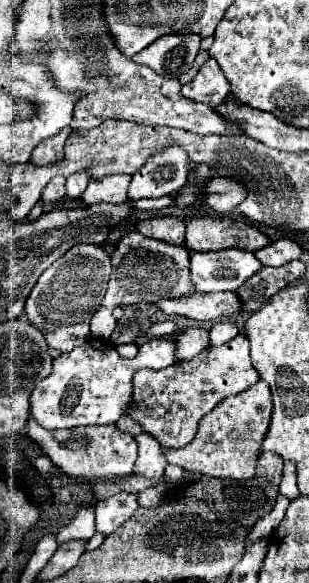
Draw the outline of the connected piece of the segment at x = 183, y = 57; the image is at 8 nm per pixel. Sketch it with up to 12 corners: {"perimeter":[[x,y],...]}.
{"perimeter":[[165,34],[133,62],[179,78],[193,66],[199,34]]}

